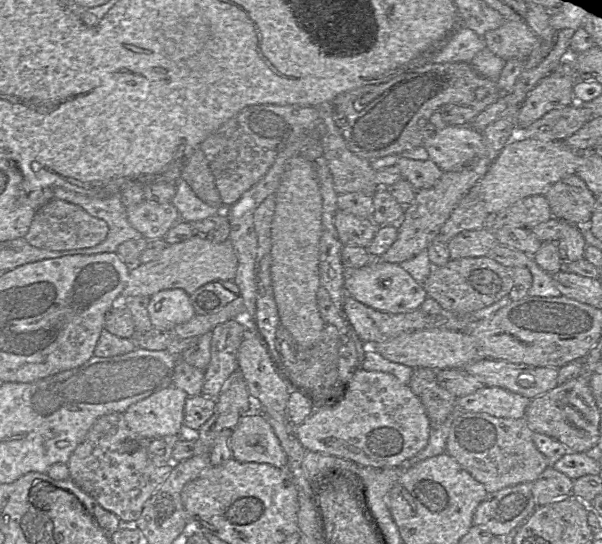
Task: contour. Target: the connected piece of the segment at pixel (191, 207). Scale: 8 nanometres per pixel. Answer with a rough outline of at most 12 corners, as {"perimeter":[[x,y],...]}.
{"perimeter":[[183,179],[171,203],[191,223],[223,212],[203,202]]}

